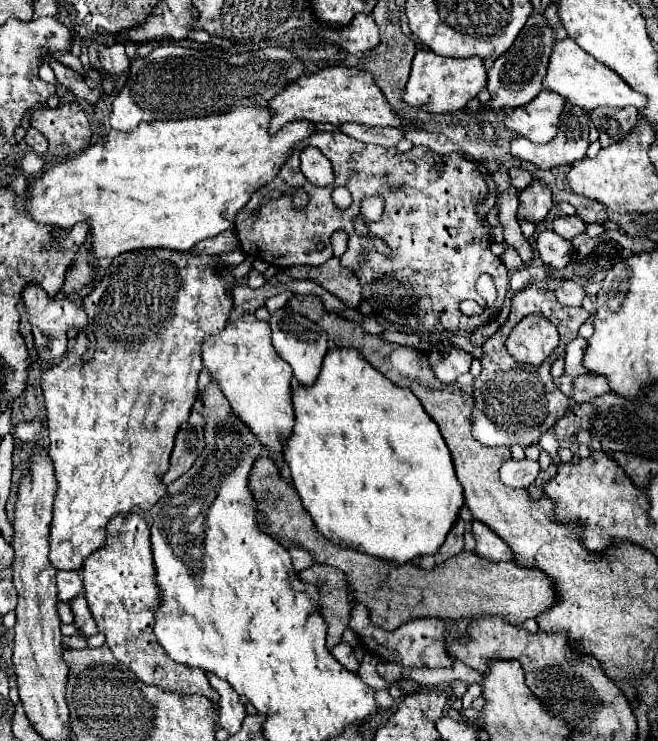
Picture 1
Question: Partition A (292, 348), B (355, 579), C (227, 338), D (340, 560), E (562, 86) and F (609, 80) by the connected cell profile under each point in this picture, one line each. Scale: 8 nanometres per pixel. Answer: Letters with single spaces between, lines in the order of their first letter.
A
B D
C
E F

